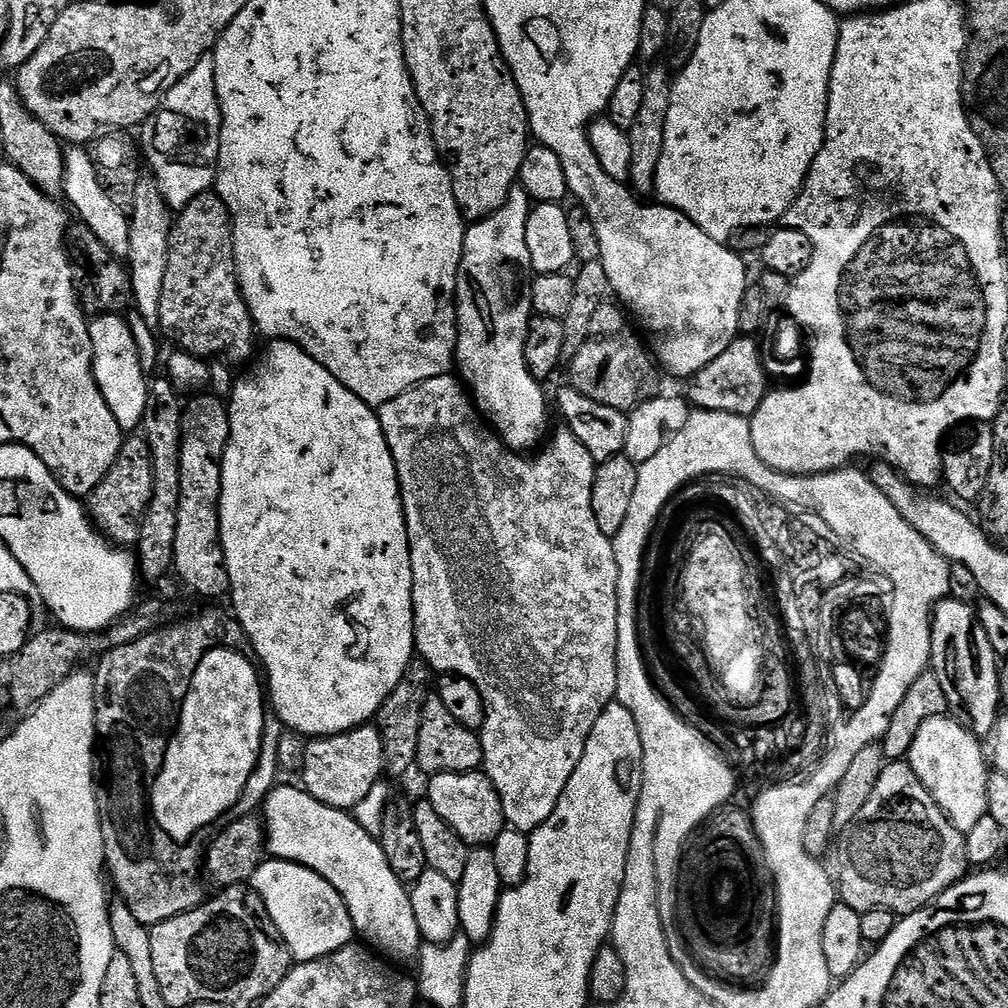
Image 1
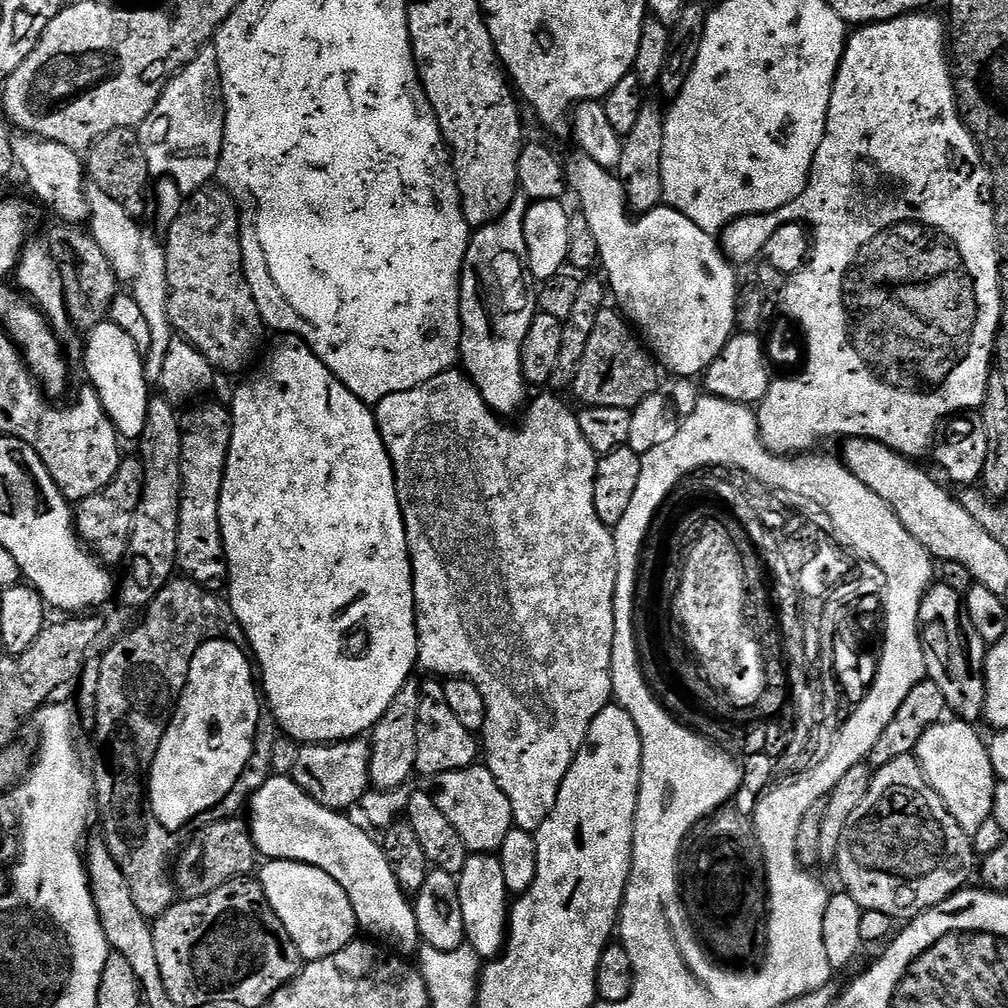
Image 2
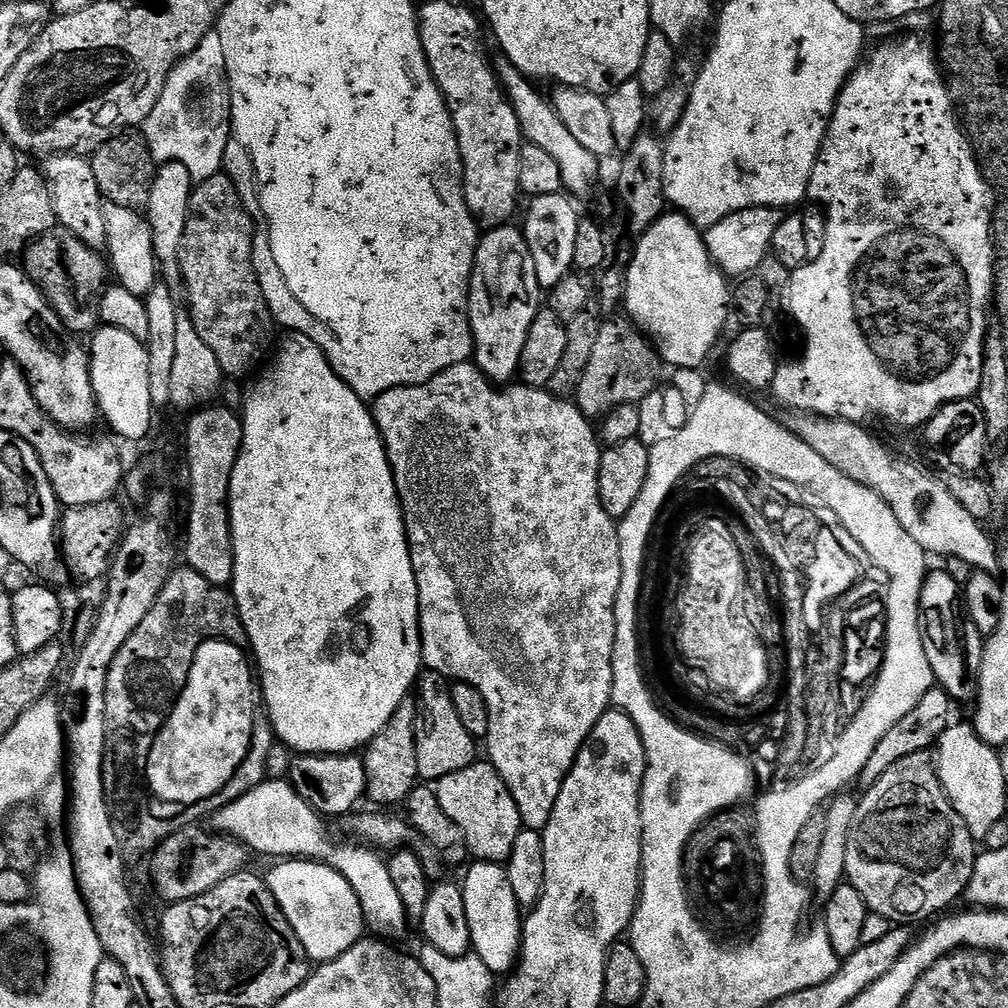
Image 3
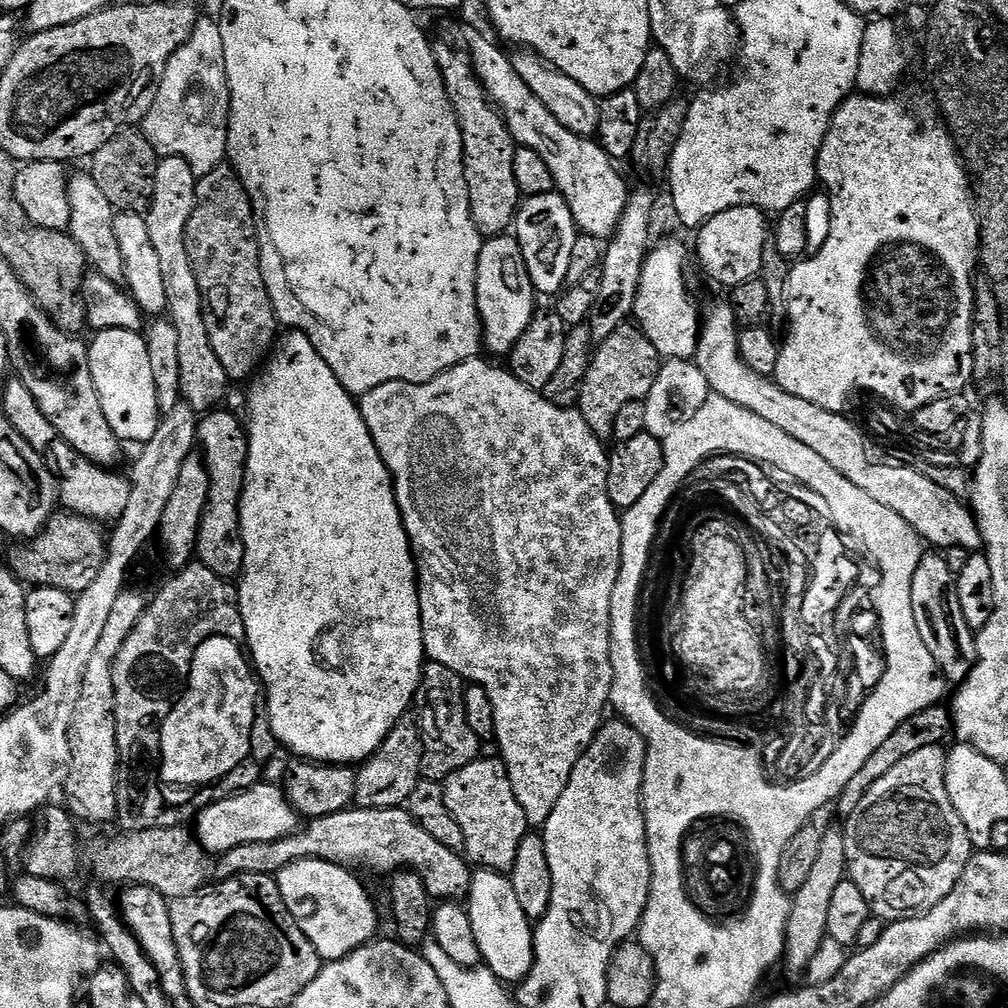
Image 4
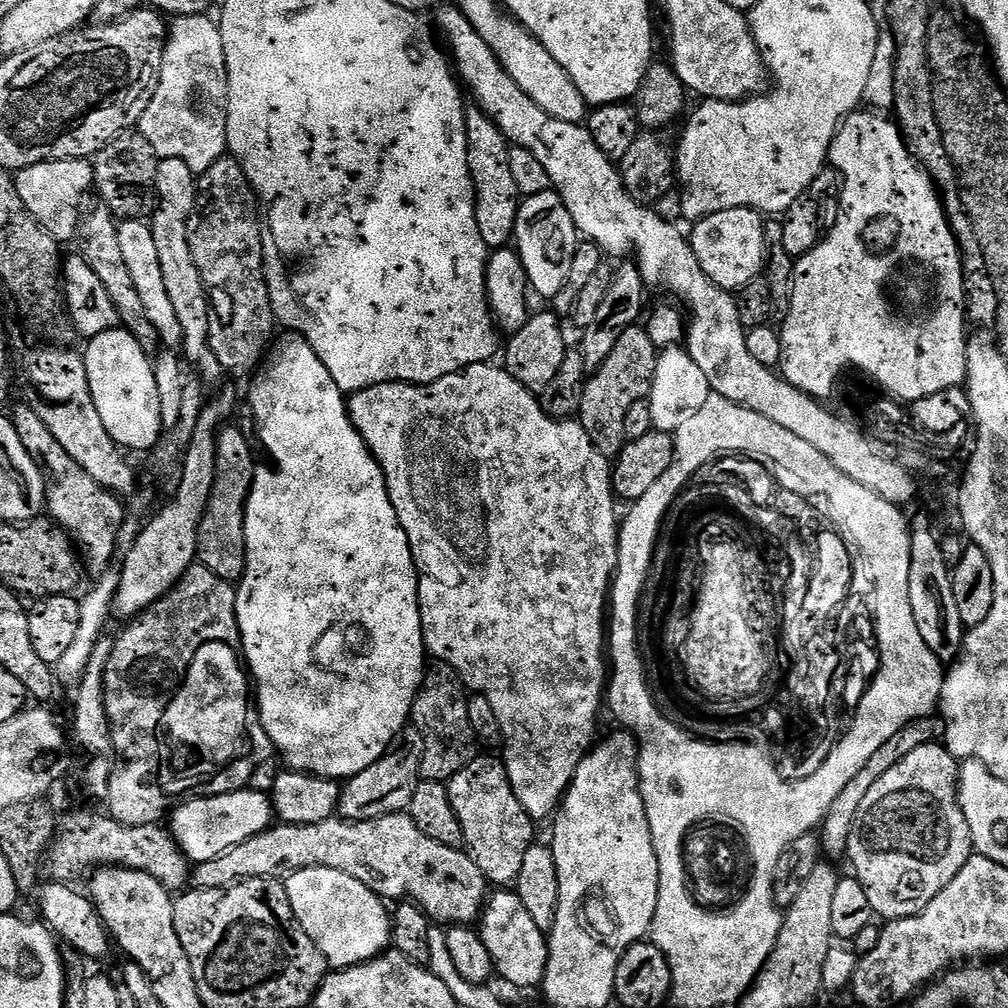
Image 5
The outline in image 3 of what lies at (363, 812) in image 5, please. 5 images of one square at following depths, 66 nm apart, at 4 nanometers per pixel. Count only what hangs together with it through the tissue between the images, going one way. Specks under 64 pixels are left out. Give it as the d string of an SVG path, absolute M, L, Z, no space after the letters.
M409 698L398 706L396 716L388 723L381 732L366 746L362 759L366 766L366 793L367 799L373 800L373 805L388 806L384 804L403 805L407 801L408 795L411 794L418 786L420 780L420 771L418 770L418 750L416 749L416 729L418 727L418 704L415 699Z

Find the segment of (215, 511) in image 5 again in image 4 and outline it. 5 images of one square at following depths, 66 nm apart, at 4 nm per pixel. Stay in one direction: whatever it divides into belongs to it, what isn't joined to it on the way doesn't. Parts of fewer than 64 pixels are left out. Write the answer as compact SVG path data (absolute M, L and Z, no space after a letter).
M213 410L199 417L197 441L209 472L209 498L202 514L194 556L223 580L235 581L244 571L240 499L246 478L248 433L234 413Z

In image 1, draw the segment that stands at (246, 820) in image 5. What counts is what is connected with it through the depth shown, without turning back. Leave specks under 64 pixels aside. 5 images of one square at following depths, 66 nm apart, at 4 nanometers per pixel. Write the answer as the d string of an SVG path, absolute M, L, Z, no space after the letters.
M282 784L273 787L262 805L267 851L275 859L291 860L293 864L314 870L330 882L330 886L344 897L359 939L369 940L364 942L377 953L393 961L415 961L422 943L418 918L414 918L409 889L396 877L394 870L390 870L379 839L373 833L371 836L355 815L318 802L303 787Z

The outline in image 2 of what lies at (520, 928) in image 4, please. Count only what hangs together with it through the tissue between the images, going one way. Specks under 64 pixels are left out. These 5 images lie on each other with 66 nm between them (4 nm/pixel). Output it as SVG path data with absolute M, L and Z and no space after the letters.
M469 855L466 866L462 866L456 885L458 898L462 902L466 943L485 961L495 960L503 952L508 939L508 913L510 911L510 893L506 886L506 877L502 874L502 862L499 855Z

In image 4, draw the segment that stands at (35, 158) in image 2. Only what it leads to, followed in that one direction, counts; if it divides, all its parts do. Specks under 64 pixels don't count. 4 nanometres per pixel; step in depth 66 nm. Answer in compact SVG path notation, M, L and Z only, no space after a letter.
M87 171L80 172L71 177L68 181L68 197L70 198L70 222L66 229L68 235L82 246L82 254L87 258L91 271L102 278L110 278L110 282L123 285L126 278L126 266L122 262L122 246L118 246L118 237L114 234L114 222L118 212L113 208L110 198L102 194L102 189L98 187L98 182Z

